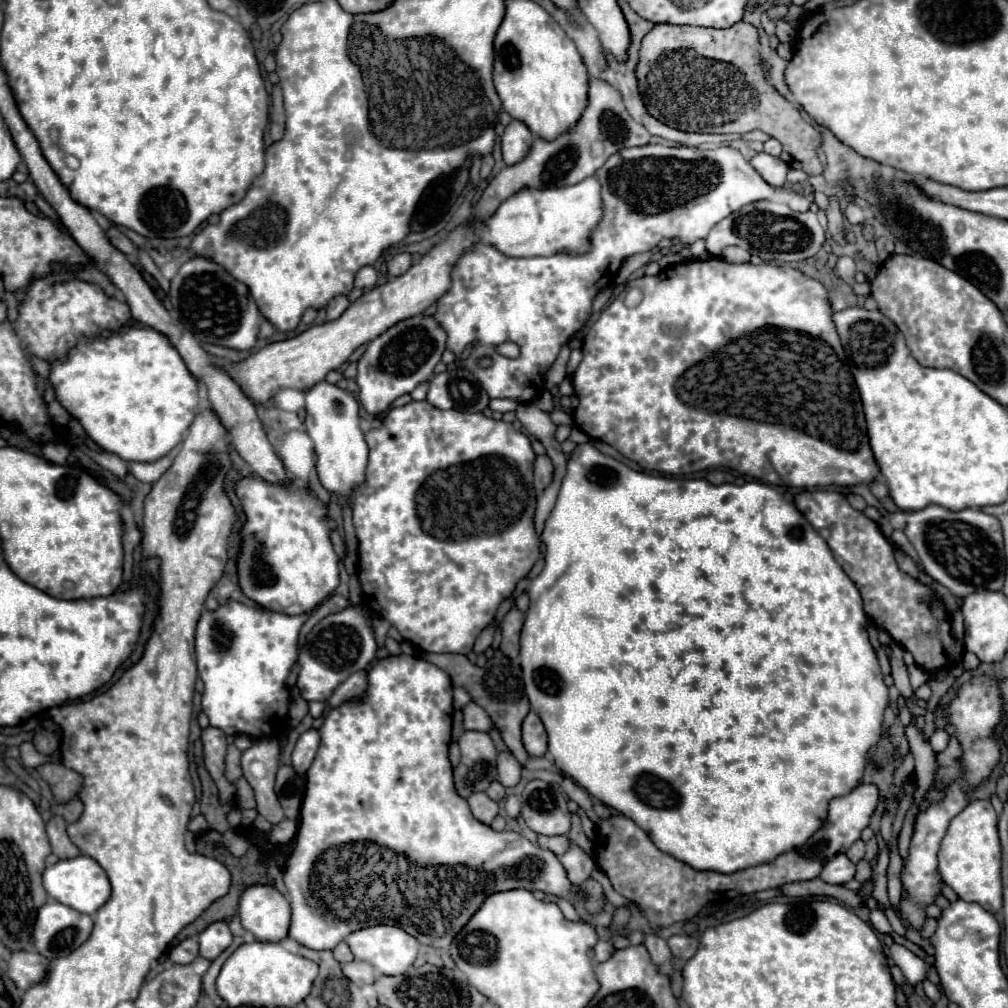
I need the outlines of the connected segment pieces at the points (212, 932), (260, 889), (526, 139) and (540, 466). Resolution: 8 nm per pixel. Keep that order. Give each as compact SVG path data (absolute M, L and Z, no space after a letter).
M217 921L211 923L203 933L199 933L199 949L201 955L209 961L213 961L215 957L219 957L229 945L231 945L231 931L227 927L225 921Z
M249 885L239 899L239 917L259 941L281 941L289 929L289 901L273 885Z
M511 121L501 135L501 151L505 165L513 165L515 161L521 161L527 155L531 141L533 141L533 133L529 131L529 127L521 121Z
M539 455L535 459L535 491L541 493L551 483L551 477L553 477L551 459L547 455Z

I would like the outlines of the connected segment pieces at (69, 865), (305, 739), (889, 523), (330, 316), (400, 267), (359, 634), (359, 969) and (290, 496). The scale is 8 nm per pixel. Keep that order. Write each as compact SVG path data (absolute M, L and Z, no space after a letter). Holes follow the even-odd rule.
M85 855L57 861L55 865L47 867L43 871L43 887L51 899L55 899L79 913L89 913L89 915L93 915L111 895L111 885L107 881L107 875L91 857L85 857Z
M309 729L299 737L295 751L293 751L293 767L297 773L307 773L307 769L311 767L315 755L317 755L319 743L321 743L321 737L319 737L317 729Z
M929 505L921 511L895 511L881 517L879 529L885 537L891 537L895 529L905 531L911 545L919 553L927 575L945 585L957 597L967 597L967 593L983 589L1001 591L1003 587L1005 553L1001 525L995 517L983 513L981 509L949 511L939 505ZM947 567L955 571L955 577L947 571Z
M335 297L335 299L327 305L327 321L335 321L347 307L349 307L347 297Z
M399 253L399 255L395 255L395 257L387 263L389 275L393 275L393 277L403 275L409 267L411 267L411 255L409 255L409 253Z
M363 605L347 607L339 613L321 619L307 635L305 647L299 651L299 677L297 687L305 701L327 701L331 693L353 673L367 669L375 659L377 643L369 629L367 609Z
M351 961L351 963L343 963L341 967L345 977L355 985L371 985L377 981L377 971L365 961Z
M241 477L235 483L235 495L239 497L245 513L245 525L239 533L241 549L237 555L239 587L243 595L275 613L301 615L313 611L339 585L339 557L331 543L331 531L337 529L337 523L329 517L327 505L319 501L309 487L299 491L295 481L289 481L283 487L259 477Z

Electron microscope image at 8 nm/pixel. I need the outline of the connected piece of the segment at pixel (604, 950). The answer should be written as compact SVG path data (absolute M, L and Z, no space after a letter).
M599 941L595 947L593 947L593 951L595 951L595 963L603 963L603 961L607 961L611 955L613 955L613 945L611 943L607 943L607 941Z

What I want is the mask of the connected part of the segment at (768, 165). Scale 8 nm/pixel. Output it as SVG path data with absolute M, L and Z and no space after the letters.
M757 153L751 159L751 165L755 167L755 171L771 185L779 187L785 183L785 175L789 171L789 165L785 161L781 161L779 157L767 155L767 153Z

